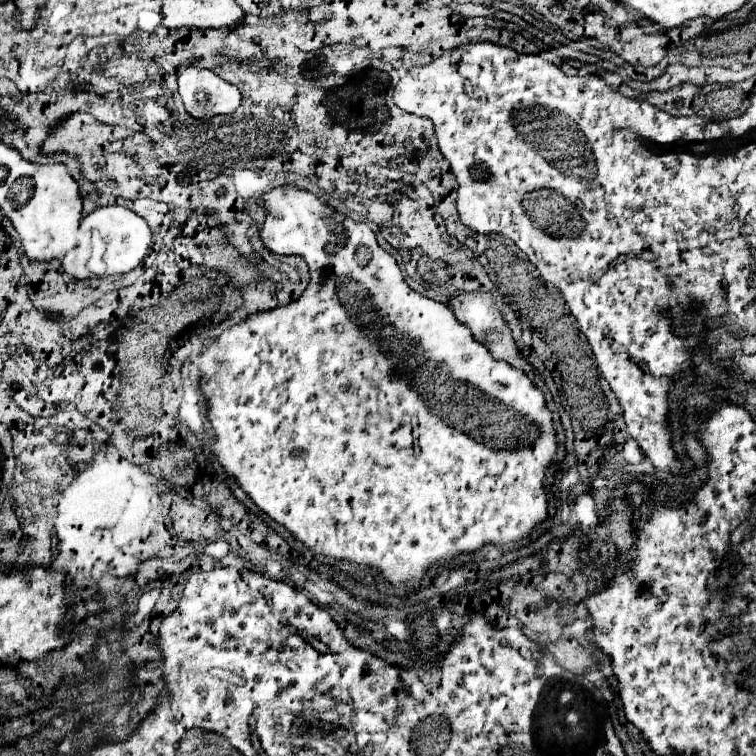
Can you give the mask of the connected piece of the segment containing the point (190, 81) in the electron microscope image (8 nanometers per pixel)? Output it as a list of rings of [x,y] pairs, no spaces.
[[[187,67],[179,75],[179,95],[183,97],[185,109],[195,117],[235,113],[241,101],[235,85],[201,67]]]

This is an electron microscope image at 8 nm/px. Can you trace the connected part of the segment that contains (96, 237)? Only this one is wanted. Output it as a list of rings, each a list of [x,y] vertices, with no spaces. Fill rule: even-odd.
[[[119,205],[99,207],[87,217],[83,217],[79,225],[79,243],[73,251],[77,253],[77,257],[65,257],[61,265],[63,271],[75,279],[111,277],[135,269],[143,261],[149,245],[151,245],[151,231],[143,217]]]

